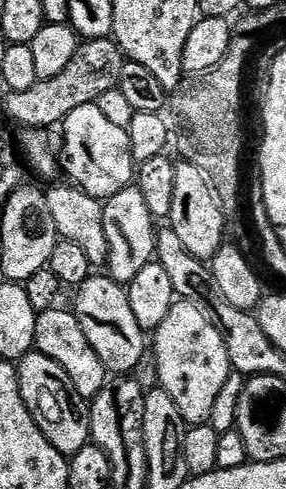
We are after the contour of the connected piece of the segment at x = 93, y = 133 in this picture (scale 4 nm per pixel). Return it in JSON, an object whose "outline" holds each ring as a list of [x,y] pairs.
{"outline":[[[97,103],[75,106],[65,116],[63,127],[63,172],[76,187],[104,202],[134,183],[135,161],[128,131],[112,124]]]}

